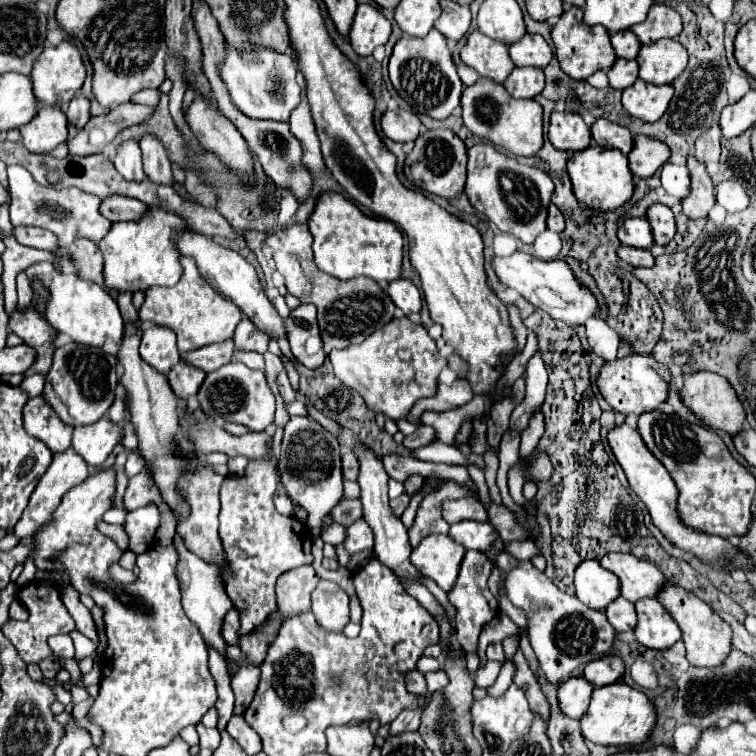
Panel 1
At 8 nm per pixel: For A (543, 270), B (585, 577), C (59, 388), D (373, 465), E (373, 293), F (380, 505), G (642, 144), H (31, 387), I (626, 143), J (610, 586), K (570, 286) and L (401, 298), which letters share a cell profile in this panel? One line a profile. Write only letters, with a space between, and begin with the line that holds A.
A K
B J
C
D F
E
G
H
I
L

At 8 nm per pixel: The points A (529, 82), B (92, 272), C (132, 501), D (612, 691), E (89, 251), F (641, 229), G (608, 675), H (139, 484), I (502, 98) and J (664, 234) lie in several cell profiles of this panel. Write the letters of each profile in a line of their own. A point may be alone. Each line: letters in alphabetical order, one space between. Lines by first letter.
A
B E
C H
D
F
G
I
J

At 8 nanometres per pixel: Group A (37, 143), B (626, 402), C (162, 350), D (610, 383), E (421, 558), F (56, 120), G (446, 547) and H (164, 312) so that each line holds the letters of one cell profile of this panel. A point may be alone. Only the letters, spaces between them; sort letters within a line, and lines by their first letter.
A F
B D
C
E G
H

